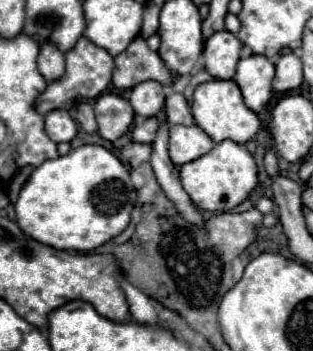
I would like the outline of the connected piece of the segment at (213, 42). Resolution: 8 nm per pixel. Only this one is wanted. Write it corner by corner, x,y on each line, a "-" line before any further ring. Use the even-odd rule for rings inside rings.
228,30
212,34
204,44
204,68
220,80
232,80
240,58
242,42

